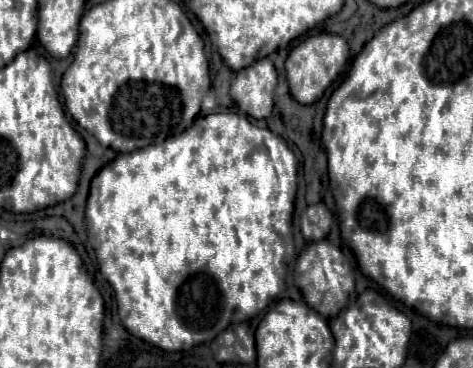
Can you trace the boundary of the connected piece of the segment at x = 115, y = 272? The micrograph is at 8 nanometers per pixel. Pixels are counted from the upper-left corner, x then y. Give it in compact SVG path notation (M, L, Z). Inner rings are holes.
M233 112L215 113L197 117L191 129L185 129L181 135L169 137L163 143L153 143L149 147L137 149L131 153L120 153L105 165L91 181L91 191L87 197L87 235L89 243L95 249L101 275L115 289L115 299L121 315L121 323L127 331L155 347L165 351L187 351L199 343L211 341L221 333L229 323L239 323L257 317L263 309L275 300L283 289L285 277L285 251L295 250L291 224L294 211L293 201L297 193L297 159L287 143L268 128L252 124L243 114Z

